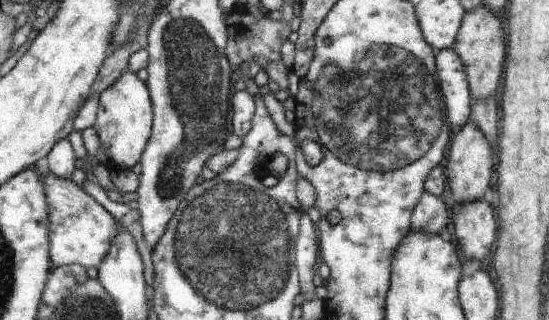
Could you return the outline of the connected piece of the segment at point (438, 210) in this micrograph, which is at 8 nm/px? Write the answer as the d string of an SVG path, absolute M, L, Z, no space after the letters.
M425 191L419 199L419 204L412 210L410 228L411 231L445 234L448 220L449 212L442 197Z

